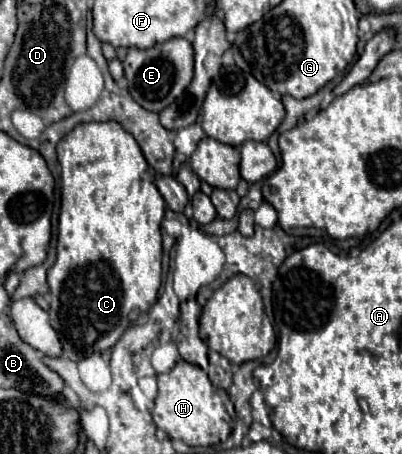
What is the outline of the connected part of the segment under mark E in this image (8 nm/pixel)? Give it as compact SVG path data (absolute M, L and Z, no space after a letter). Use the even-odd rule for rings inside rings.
M171 38L147 50L129 48L123 68L125 68L125 78L129 82L129 92L135 98L135 102L149 112L161 112L185 92L185 88L193 78L191 44L185 38Z

